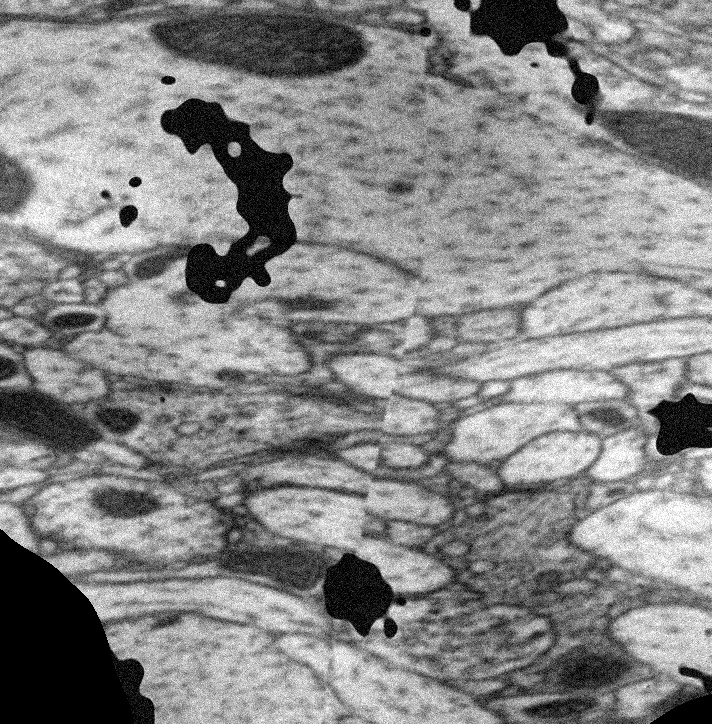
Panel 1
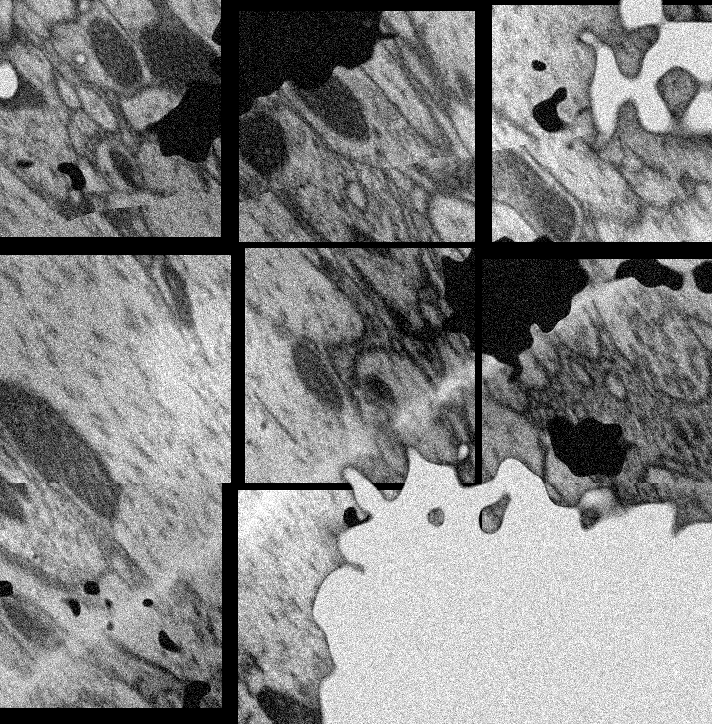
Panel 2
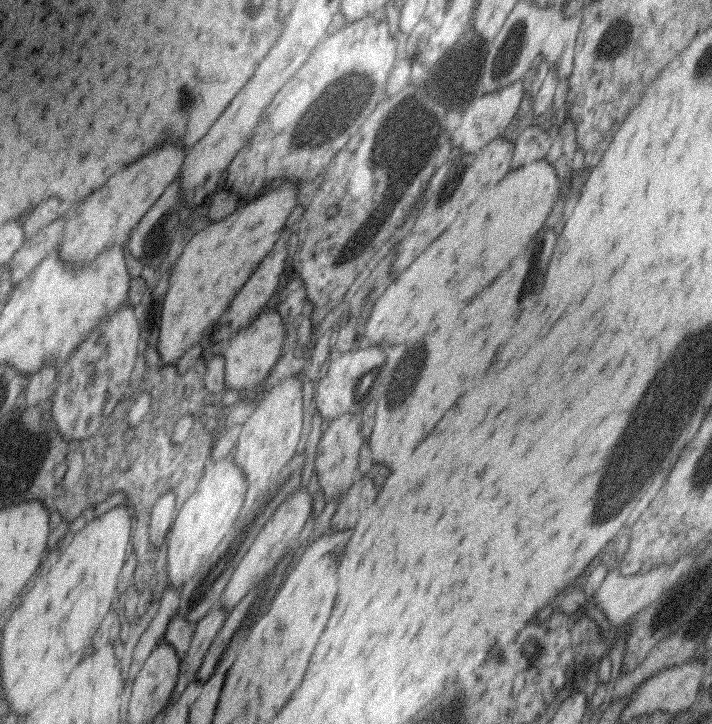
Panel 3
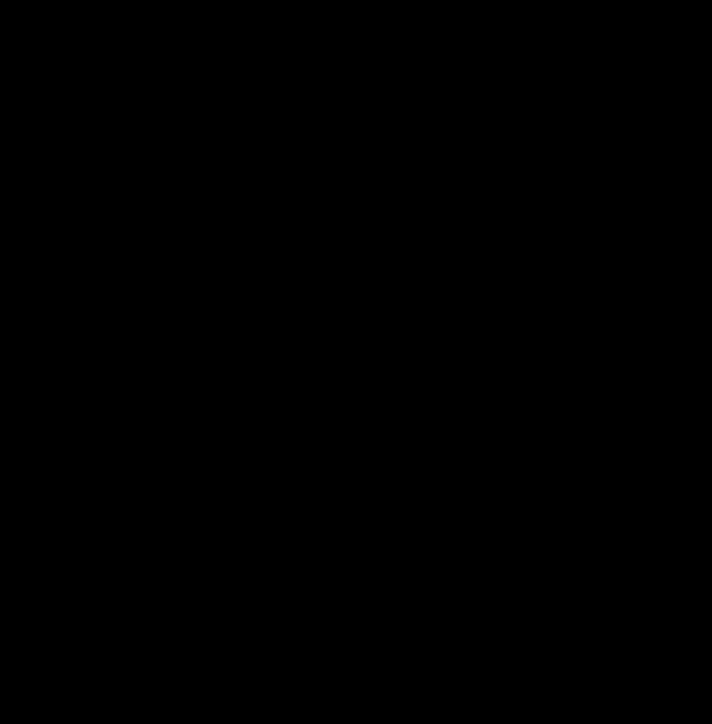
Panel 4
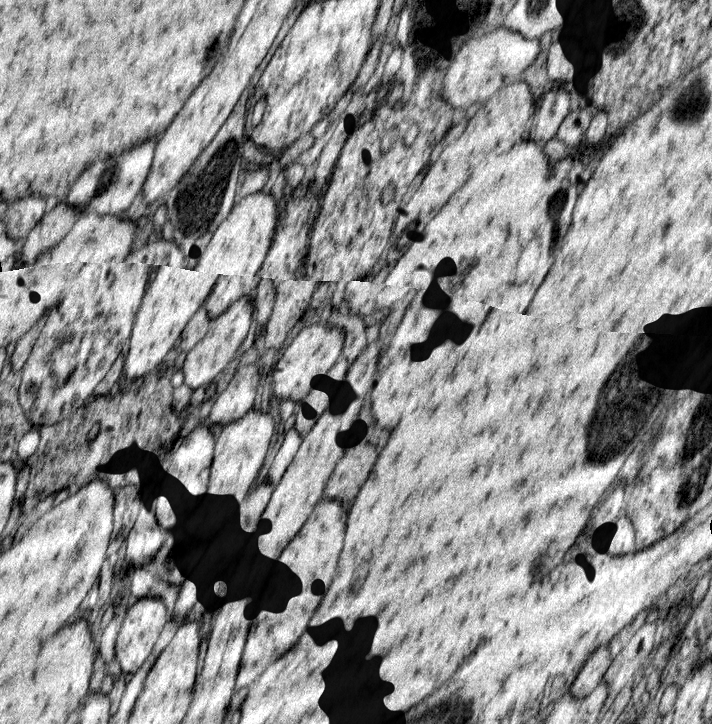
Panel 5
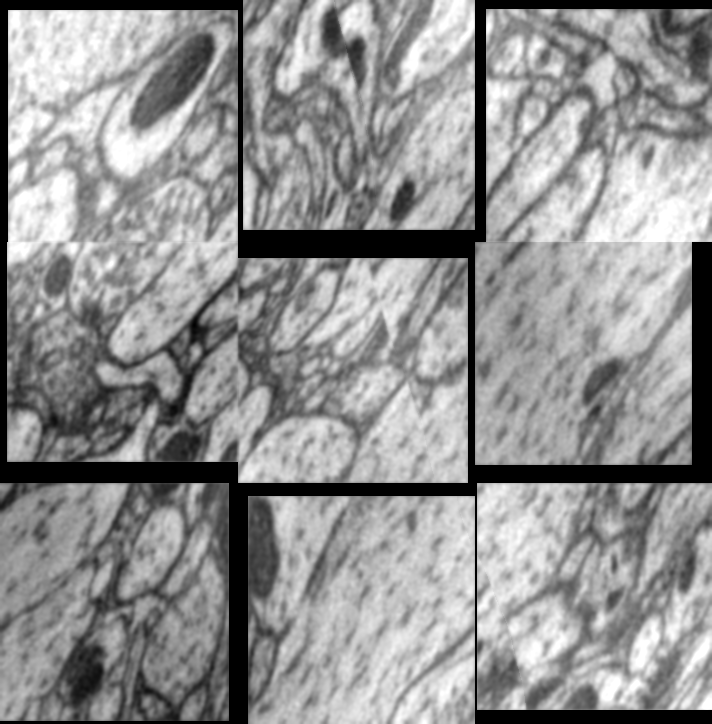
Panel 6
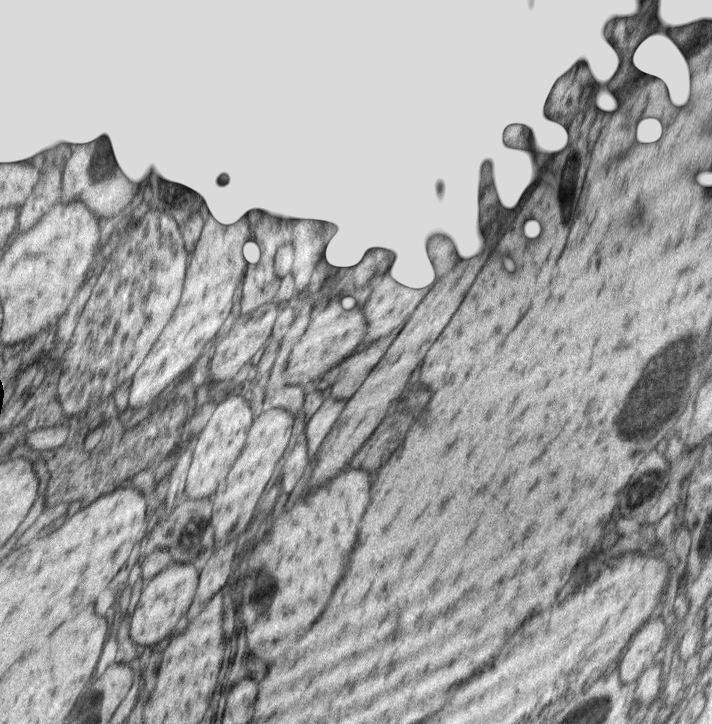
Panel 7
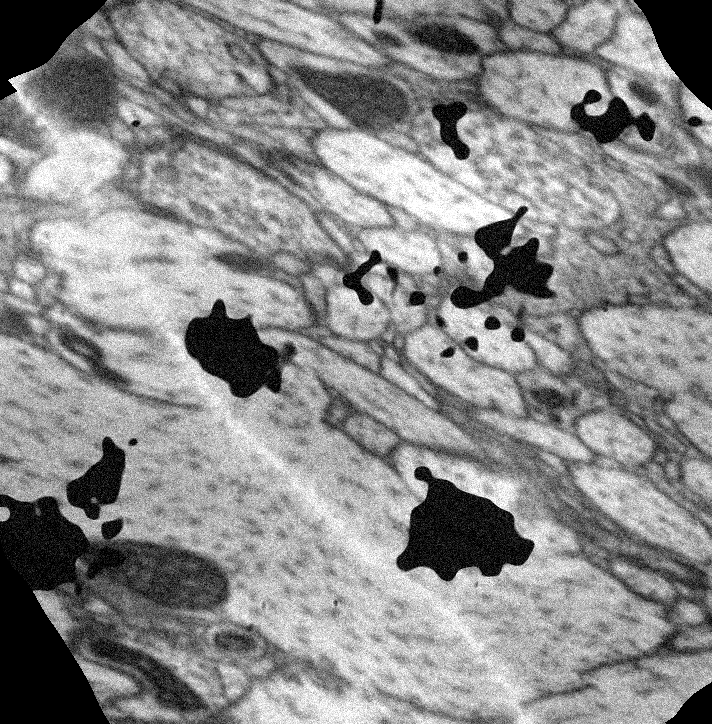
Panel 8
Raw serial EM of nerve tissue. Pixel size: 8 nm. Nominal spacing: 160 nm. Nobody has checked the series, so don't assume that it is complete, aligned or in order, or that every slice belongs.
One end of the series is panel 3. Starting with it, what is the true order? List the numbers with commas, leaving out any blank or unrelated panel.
3, 2, 1, 5, 8, 7, 6

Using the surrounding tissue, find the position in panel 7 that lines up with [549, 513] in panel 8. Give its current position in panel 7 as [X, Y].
[258, 635]

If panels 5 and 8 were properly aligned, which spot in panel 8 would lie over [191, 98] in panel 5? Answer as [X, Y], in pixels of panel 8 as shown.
[318, 16]

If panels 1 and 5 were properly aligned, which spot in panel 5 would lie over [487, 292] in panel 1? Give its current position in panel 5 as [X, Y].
[379, 502]

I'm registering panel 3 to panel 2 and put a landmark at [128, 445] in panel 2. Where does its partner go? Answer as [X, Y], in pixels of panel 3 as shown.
[584, 412]

